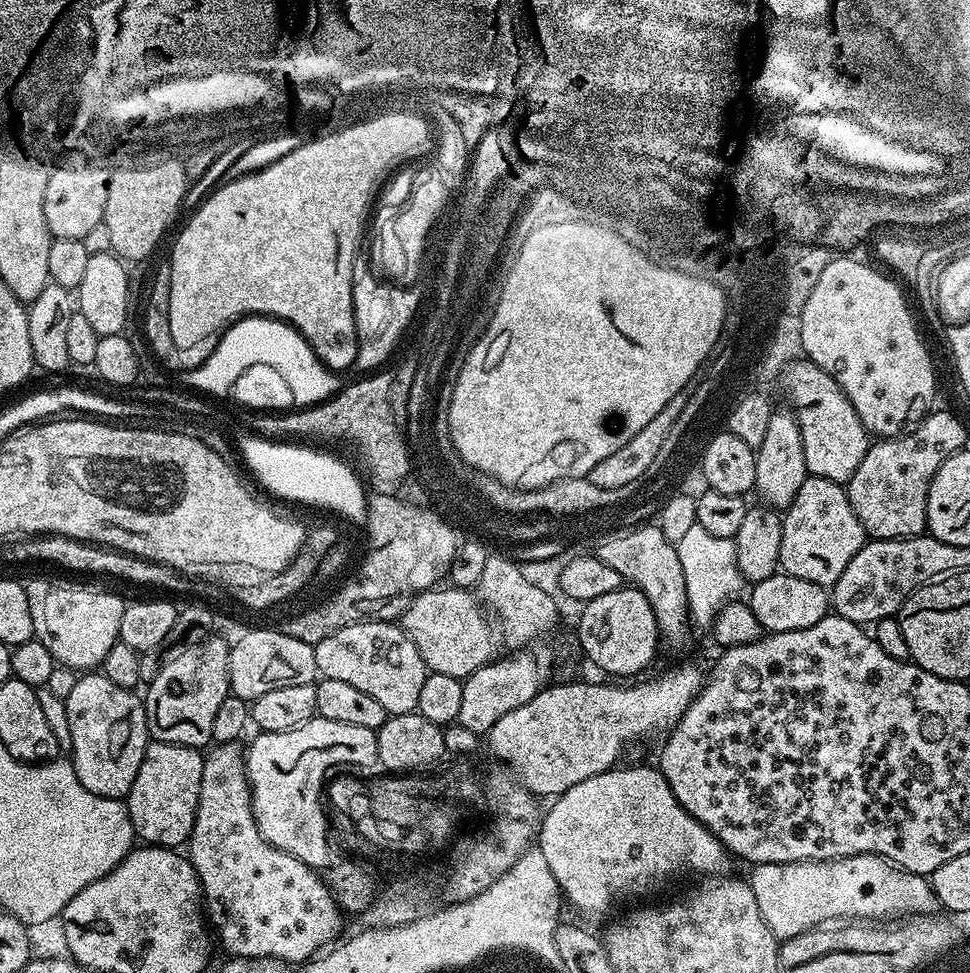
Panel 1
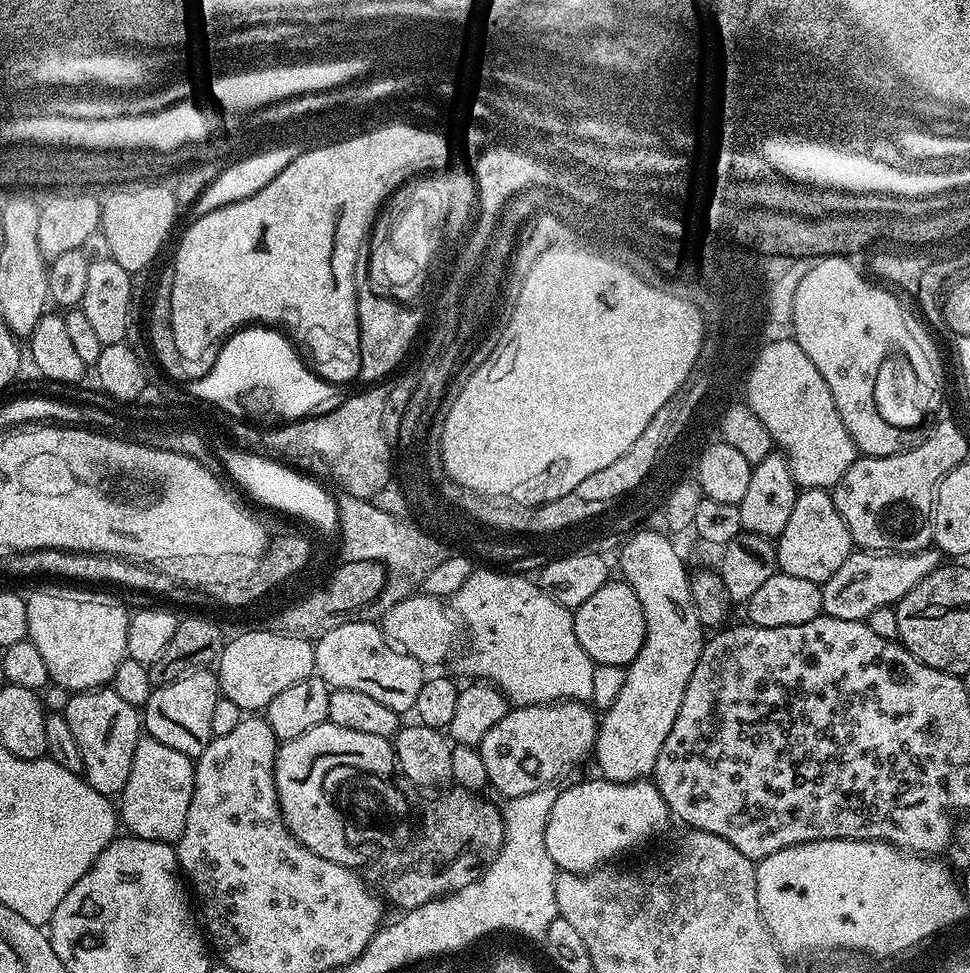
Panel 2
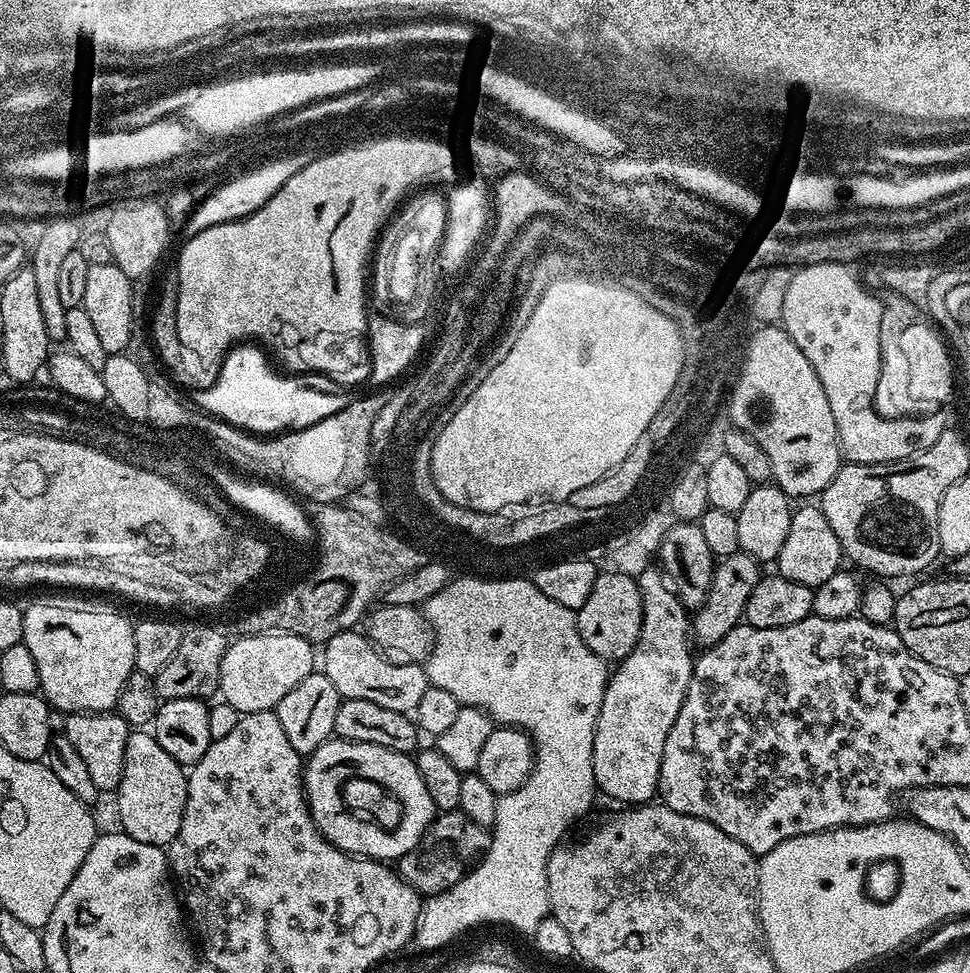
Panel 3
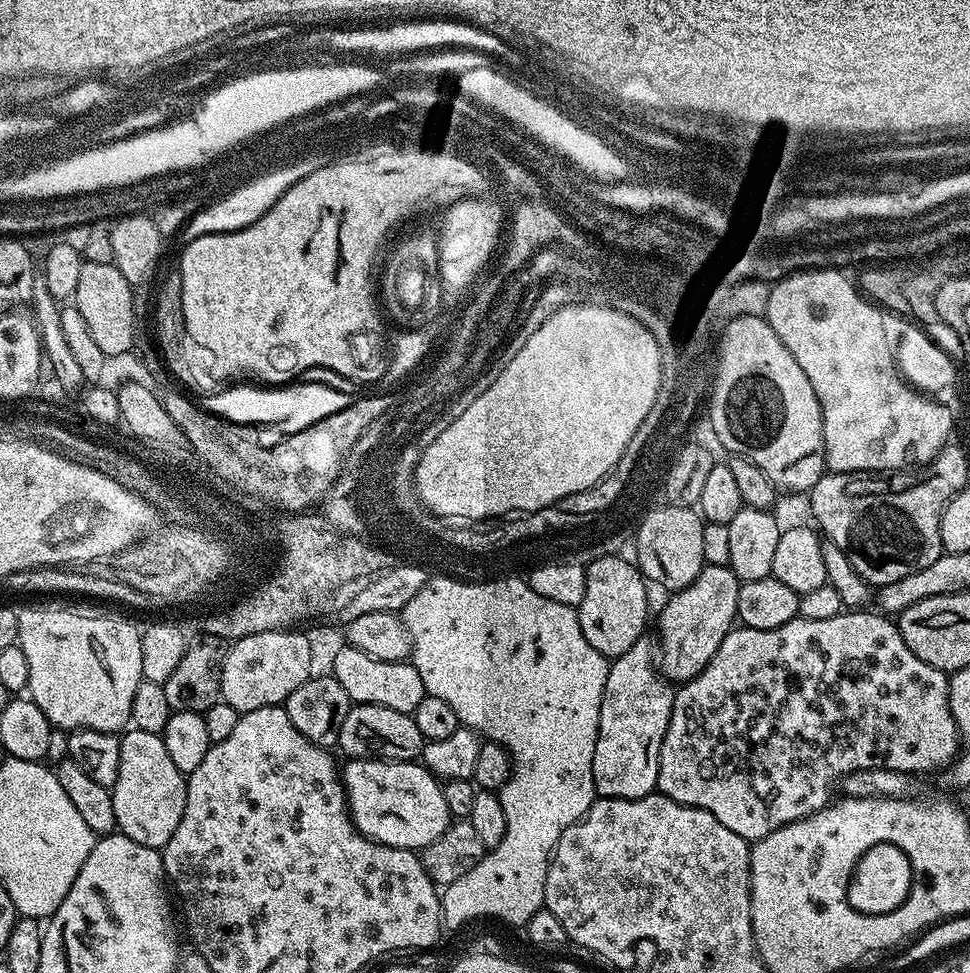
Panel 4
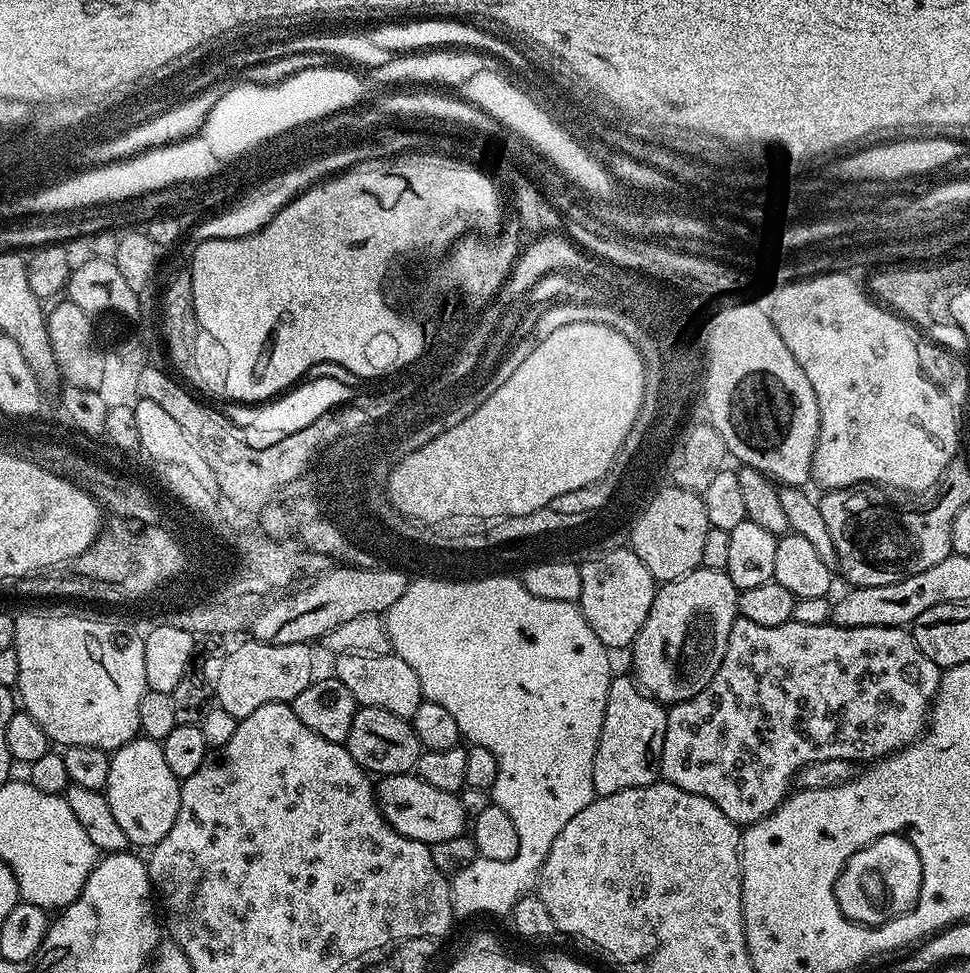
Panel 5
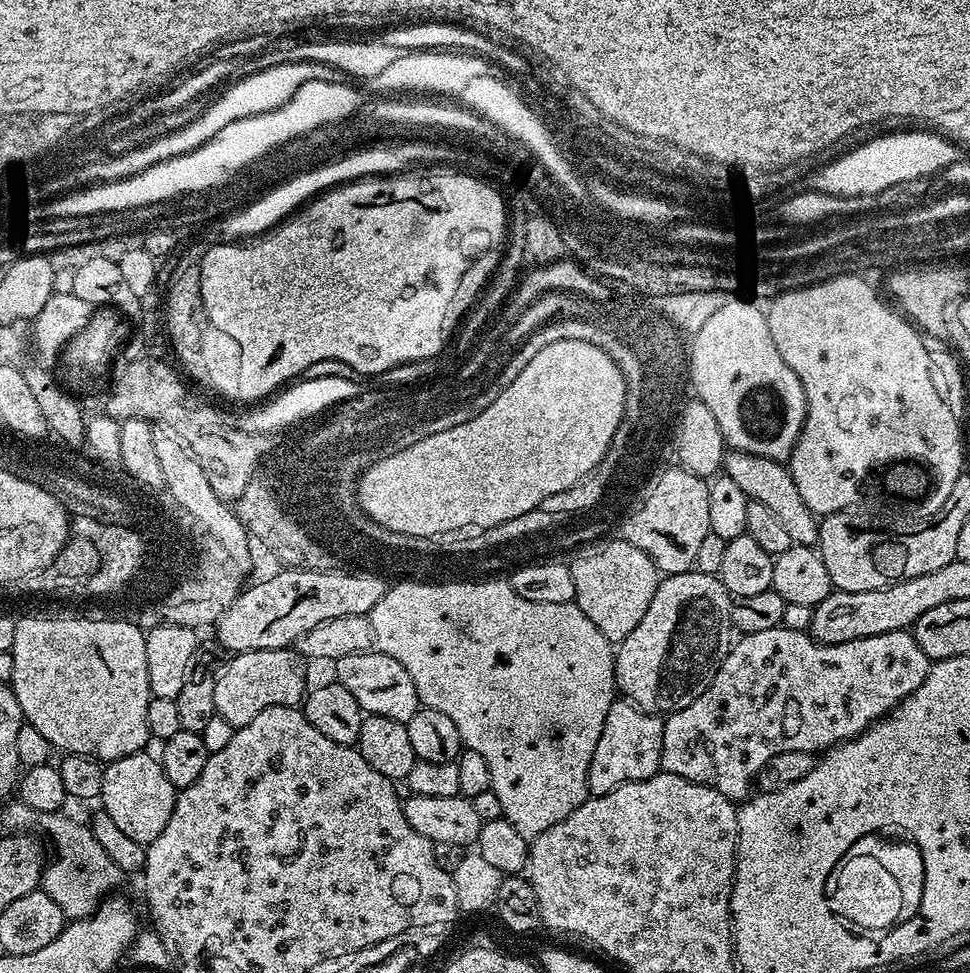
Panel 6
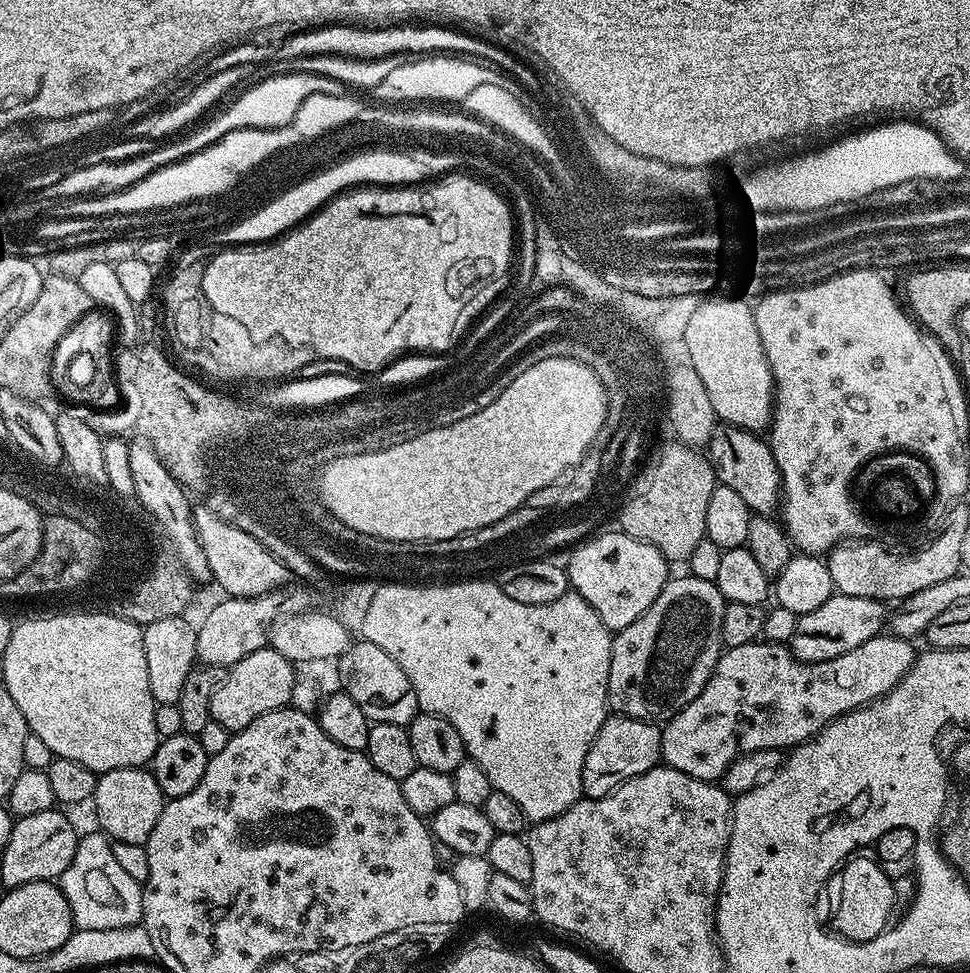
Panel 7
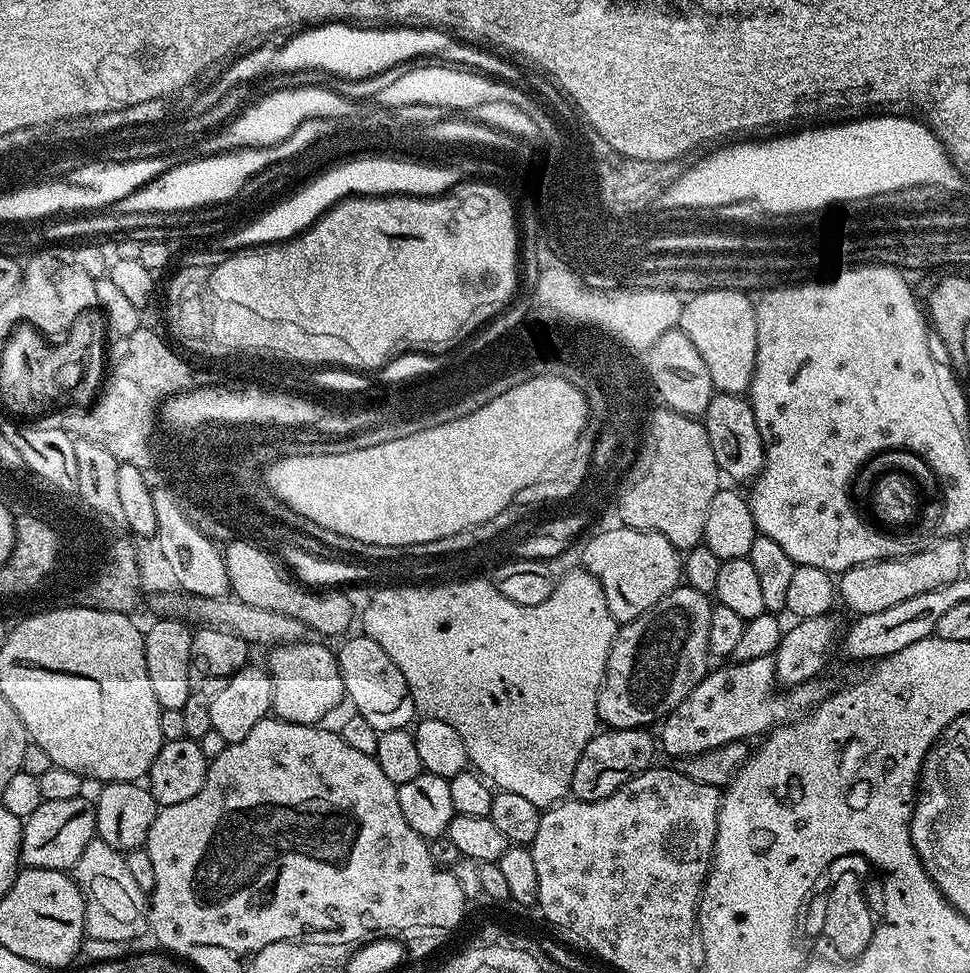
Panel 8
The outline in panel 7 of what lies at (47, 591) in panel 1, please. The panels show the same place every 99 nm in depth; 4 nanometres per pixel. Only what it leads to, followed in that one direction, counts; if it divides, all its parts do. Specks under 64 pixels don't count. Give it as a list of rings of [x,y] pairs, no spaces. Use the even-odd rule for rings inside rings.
[[[78,611],[36,619],[24,618],[13,627],[10,646],[6,646],[2,653],[3,687],[7,688],[10,698],[14,698],[18,710],[22,710],[29,733],[42,738],[42,742],[50,746],[53,757],[82,762],[82,766],[97,774],[145,767],[162,738],[154,726],[157,703],[150,694],[150,678],[146,678],[144,629],[113,613]]]

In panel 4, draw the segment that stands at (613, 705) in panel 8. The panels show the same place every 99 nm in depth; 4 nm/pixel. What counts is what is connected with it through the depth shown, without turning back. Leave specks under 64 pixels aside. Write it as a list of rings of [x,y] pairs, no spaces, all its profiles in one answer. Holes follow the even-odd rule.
[[[709,564],[680,592],[671,593],[667,597],[664,609],[660,612],[660,648],[658,644],[658,664],[663,675],[672,682],[693,680],[714,658],[718,646],[722,646],[722,638],[737,623],[738,590],[742,581],[735,576],[732,569],[723,564]]]

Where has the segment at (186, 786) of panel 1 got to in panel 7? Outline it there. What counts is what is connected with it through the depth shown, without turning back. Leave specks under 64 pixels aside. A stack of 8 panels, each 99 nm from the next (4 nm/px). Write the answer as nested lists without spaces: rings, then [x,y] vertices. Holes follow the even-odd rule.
[[[147,767],[110,770],[97,775],[96,789],[92,795],[91,807],[96,807],[99,831],[109,840],[118,844],[147,845],[150,830],[158,822],[166,803],[166,798]]]

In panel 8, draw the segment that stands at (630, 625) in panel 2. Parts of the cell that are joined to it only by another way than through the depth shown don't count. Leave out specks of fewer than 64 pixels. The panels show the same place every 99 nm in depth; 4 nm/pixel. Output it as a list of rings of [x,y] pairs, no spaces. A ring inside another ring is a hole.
[[[628,528],[615,531],[607,531],[605,535],[600,535],[597,539],[590,538],[583,541],[582,548],[584,553],[581,554],[580,560],[583,571],[589,574],[598,581],[602,586],[602,590],[606,594],[606,606],[610,606],[610,614],[617,620],[617,622],[627,622],[629,620],[637,620],[642,614],[646,614],[650,609],[658,604],[662,598],[666,598],[666,594],[670,594],[676,588],[681,587],[682,584],[682,552],[681,549],[675,548],[672,543],[662,535],[661,532],[643,532],[641,528]]]

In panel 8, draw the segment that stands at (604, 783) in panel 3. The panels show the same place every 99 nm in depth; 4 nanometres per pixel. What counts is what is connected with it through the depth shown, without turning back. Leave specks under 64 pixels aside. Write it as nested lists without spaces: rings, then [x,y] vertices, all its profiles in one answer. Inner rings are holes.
[[[647,727],[608,728],[597,731],[592,741],[584,747],[572,775],[571,795],[577,800],[594,802],[614,794],[626,782],[630,782],[647,768],[653,767],[652,760],[658,753],[658,740]]]

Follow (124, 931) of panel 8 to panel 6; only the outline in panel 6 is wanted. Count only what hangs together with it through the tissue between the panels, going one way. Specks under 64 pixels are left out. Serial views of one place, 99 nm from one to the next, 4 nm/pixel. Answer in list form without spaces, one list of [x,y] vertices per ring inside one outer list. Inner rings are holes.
[[[12,802],[7,805],[4,812],[4,820],[12,830],[32,830],[36,820],[40,820],[40,828],[52,839],[52,844],[56,847],[56,857],[49,859],[44,866],[42,877],[42,890],[58,902],[58,910],[69,921],[82,920],[85,916],[91,916],[102,901],[113,891],[112,887],[122,879],[122,873],[114,862],[106,855],[106,850],[102,850],[102,845],[98,838],[94,838],[91,827],[75,824],[70,817],[65,814],[53,814],[42,812],[38,814],[30,806],[19,802]]]

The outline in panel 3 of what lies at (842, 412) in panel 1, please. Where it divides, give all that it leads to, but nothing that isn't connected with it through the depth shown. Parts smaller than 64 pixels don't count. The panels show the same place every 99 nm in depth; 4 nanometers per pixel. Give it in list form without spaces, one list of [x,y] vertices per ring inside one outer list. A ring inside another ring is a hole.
[[[783,327],[758,328],[747,337],[746,345],[752,352],[749,353],[744,376],[739,388],[736,388],[736,395],[726,400],[731,427],[745,432],[762,448],[766,458],[770,458],[772,480],[789,498],[819,497],[842,463],[840,439],[834,426],[834,414],[830,414],[830,402],[826,402],[826,390],[822,390],[822,382],[818,382],[818,374],[814,374],[814,366],[810,366],[806,354],[798,350]]]

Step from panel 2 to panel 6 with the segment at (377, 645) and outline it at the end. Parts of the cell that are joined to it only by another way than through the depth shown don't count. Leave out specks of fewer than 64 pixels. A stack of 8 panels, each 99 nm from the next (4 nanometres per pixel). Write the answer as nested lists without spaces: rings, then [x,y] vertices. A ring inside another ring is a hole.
[[[369,650],[358,654],[346,654],[346,658],[338,658],[336,683],[346,686],[350,694],[354,694],[354,699],[358,701],[358,706],[365,714],[370,716],[381,716],[382,718],[394,718],[394,722],[407,724],[410,718],[421,708],[418,690],[414,690],[414,682],[410,674],[406,674],[406,666],[394,658],[390,658],[386,653],[379,650]]]

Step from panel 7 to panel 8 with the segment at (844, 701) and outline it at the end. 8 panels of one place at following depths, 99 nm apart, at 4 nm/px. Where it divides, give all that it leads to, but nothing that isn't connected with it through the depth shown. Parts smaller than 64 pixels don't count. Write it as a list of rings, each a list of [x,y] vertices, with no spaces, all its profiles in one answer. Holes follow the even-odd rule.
[[[772,656],[753,658],[748,662],[736,664],[733,662],[725,663],[725,668],[709,671],[707,676],[702,678],[700,685],[695,688],[688,699],[667,713],[666,719],[659,725],[658,744],[675,758],[700,755],[706,751],[712,751],[716,747],[726,746],[727,743],[734,743],[735,740],[743,741],[750,736],[755,738],[763,737],[781,723],[791,722],[800,719],[801,716],[812,711],[826,695],[826,689],[820,685],[819,679],[808,680],[804,684],[799,684],[796,688],[781,691],[779,696],[778,685],[776,682],[776,662]]]

